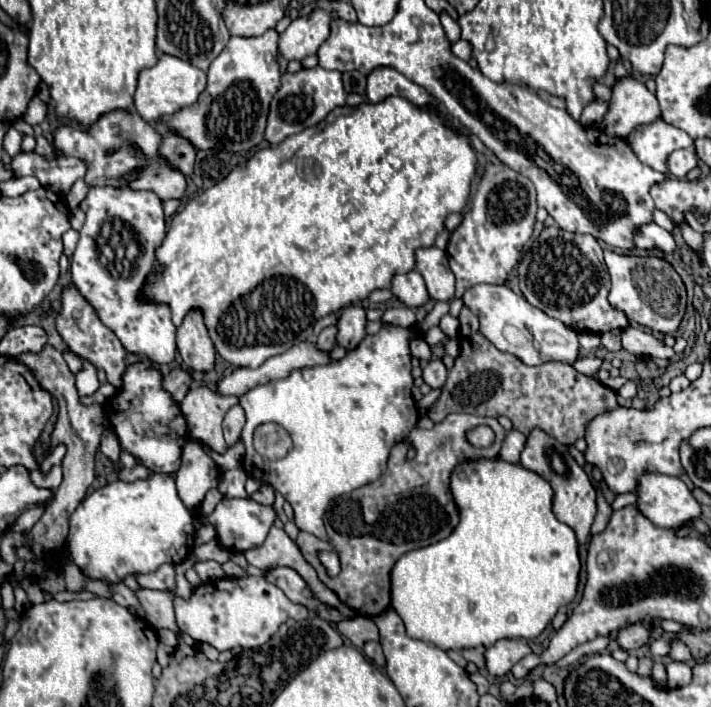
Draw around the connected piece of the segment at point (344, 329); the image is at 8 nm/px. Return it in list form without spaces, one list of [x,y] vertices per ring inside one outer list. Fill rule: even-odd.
[[[349,305],[349,307],[341,309],[339,333],[337,333],[339,345],[345,349],[355,349],[357,343],[361,343],[361,339],[365,339],[365,335],[367,335],[365,327],[367,327],[365,307]]]

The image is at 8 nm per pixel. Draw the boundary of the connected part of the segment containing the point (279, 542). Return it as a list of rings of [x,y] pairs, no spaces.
[[[271,527],[265,543],[261,547],[253,547],[249,551],[243,553],[247,557],[247,561],[259,569],[269,569],[269,567],[277,567],[277,565],[287,565],[295,571],[299,571],[305,581],[309,583],[311,591],[327,605],[335,605],[339,607],[339,597],[329,589],[325,587],[315,569],[305,561],[305,557],[301,555],[301,549],[297,547],[297,543],[283,531],[283,529],[277,529],[277,527]]]

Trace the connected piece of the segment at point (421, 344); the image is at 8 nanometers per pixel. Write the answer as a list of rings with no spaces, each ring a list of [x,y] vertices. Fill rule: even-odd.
[[[413,337],[413,343],[409,343],[409,351],[413,351],[413,357],[417,357],[419,361],[429,361],[431,359],[429,345],[425,343],[423,337]]]

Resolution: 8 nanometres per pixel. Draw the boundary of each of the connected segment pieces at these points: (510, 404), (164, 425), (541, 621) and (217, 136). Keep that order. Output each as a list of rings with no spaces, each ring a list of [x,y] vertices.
[[[461,307],[459,313],[459,355],[449,369],[441,397],[429,409],[433,423],[439,423],[449,413],[471,413],[481,417],[505,415],[513,421],[513,429],[529,435],[533,429],[541,429],[559,443],[573,445],[585,435],[585,425],[595,415],[615,409],[615,391],[599,383],[595,377],[587,377],[573,369],[569,363],[543,363],[529,367],[515,355],[503,353],[479,331],[479,319],[469,307]]]
[[[133,363],[127,365],[123,373],[123,385],[115,391],[115,395],[105,403],[107,419],[111,431],[117,435],[121,451],[127,451],[137,461],[145,463],[153,473],[173,475],[181,467],[183,445],[187,443],[187,423],[185,415],[181,415],[179,403],[165,391],[161,371],[151,363]]]
[[[479,459],[479,461],[465,461],[461,463],[451,477],[451,491],[455,497],[455,503],[459,505],[459,513],[461,513],[461,521],[455,527],[455,531],[439,541],[433,543],[429,547],[421,547],[421,549],[413,549],[405,555],[401,555],[401,559],[397,559],[393,571],[391,571],[391,605],[395,607],[395,611],[399,613],[399,617],[405,623],[407,635],[409,637],[417,637],[421,641],[429,641],[441,649],[464,649],[475,647],[489,647],[499,639],[523,637],[526,640],[532,640],[537,637],[555,617],[555,613],[559,611],[561,605],[567,605],[573,601],[575,593],[577,593],[577,583],[579,583],[579,555],[577,555],[577,539],[571,531],[571,527],[567,527],[565,523],[561,523],[553,511],[551,511],[551,499],[553,499],[553,489],[549,483],[545,483],[545,479],[541,479],[539,475],[535,475],[533,471],[523,469],[521,465],[511,465],[505,463],[503,459]]]
[[[275,29],[259,37],[231,37],[225,51],[209,65],[207,87],[197,103],[171,117],[163,117],[159,125],[175,129],[197,149],[225,149],[237,153],[259,145],[263,141],[271,97],[279,89],[277,39],[279,33]]]

